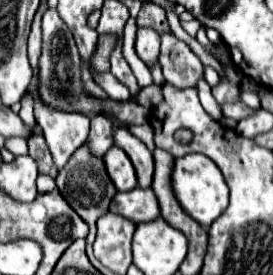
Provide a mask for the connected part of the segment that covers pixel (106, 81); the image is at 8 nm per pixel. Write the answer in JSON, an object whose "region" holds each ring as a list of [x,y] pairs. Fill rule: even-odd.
{"region":[[[92,72],[92,78],[94,78],[94,82],[96,82],[108,96],[112,96],[112,98],[116,98],[116,100],[124,100],[124,102],[130,98],[128,88],[126,88],[124,84],[120,84],[110,72]]]}

